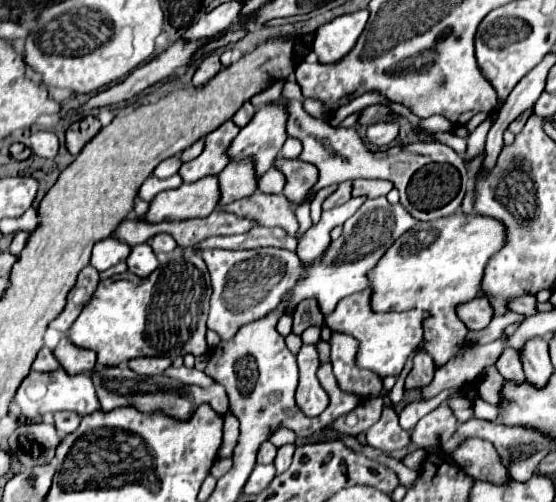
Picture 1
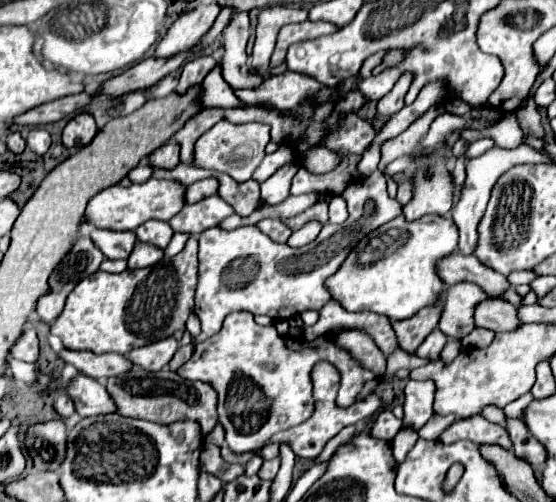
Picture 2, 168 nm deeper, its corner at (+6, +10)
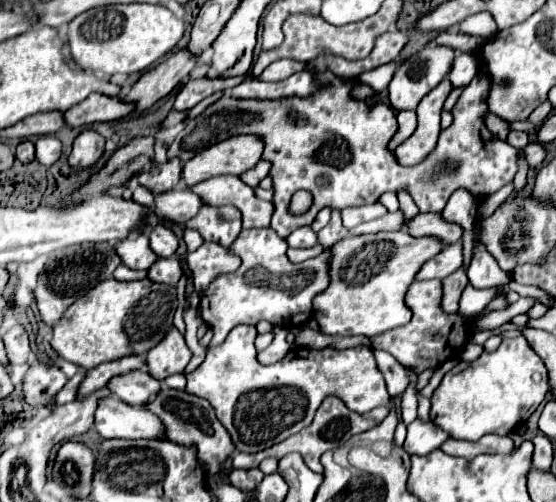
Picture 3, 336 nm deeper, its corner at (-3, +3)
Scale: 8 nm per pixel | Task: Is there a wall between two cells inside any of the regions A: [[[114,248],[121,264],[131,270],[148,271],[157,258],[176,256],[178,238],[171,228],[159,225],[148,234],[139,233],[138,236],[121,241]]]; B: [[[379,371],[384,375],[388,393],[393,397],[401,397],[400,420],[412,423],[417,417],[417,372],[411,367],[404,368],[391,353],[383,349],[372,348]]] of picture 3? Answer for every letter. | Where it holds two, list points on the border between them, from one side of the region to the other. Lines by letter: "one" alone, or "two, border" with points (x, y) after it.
A: two, border (148, 234), (149, 246), (158, 257)
B: two, border (405, 368), (404, 371), (408, 384), (399, 395)

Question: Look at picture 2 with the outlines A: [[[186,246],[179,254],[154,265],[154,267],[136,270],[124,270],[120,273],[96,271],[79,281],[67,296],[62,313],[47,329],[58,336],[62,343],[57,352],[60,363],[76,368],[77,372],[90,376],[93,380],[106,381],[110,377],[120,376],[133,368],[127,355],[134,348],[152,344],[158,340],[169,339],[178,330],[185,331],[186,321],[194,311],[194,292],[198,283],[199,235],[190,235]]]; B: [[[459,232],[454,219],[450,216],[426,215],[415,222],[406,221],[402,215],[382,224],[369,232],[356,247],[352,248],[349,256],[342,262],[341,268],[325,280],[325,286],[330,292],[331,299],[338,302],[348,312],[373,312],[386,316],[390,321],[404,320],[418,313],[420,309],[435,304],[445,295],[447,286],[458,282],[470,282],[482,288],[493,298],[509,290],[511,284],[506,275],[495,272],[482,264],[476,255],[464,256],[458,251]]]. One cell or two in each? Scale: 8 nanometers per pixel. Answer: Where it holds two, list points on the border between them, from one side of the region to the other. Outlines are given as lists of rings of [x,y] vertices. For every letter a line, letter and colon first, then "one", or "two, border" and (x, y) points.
A: two, border (61, 348), (89, 350), (96, 354), (116, 352), (126, 355)
B: two, border (457, 251), (454, 250), (445, 255), (435, 264), (435, 273), (445, 287)

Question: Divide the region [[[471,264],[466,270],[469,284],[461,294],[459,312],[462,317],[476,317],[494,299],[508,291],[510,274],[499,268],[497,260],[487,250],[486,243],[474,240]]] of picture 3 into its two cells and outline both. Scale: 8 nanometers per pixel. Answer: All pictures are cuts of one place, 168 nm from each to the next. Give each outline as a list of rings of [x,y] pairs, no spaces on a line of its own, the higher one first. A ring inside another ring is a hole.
[[[480,239],[474,240],[471,264],[466,270],[469,284],[476,289],[495,286],[503,288],[510,282],[510,274],[499,268],[497,260],[487,250],[486,243]]]
[[[468,284],[461,294],[459,312],[462,317],[476,317],[484,312],[484,308],[486,308],[491,301],[499,297],[504,291],[508,290],[509,287],[507,284],[504,285],[503,288],[495,286],[485,289],[476,289]]]

